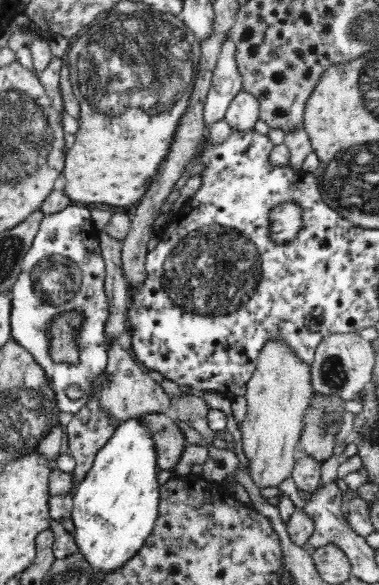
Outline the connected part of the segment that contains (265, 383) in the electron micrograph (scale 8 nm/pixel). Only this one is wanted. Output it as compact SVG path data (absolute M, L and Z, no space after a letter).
M269 339L259 351L256 369L246 386L247 412L240 422L243 451L249 459L251 479L264 489L292 477L304 430L303 416L313 396L311 365L291 351L285 341Z

